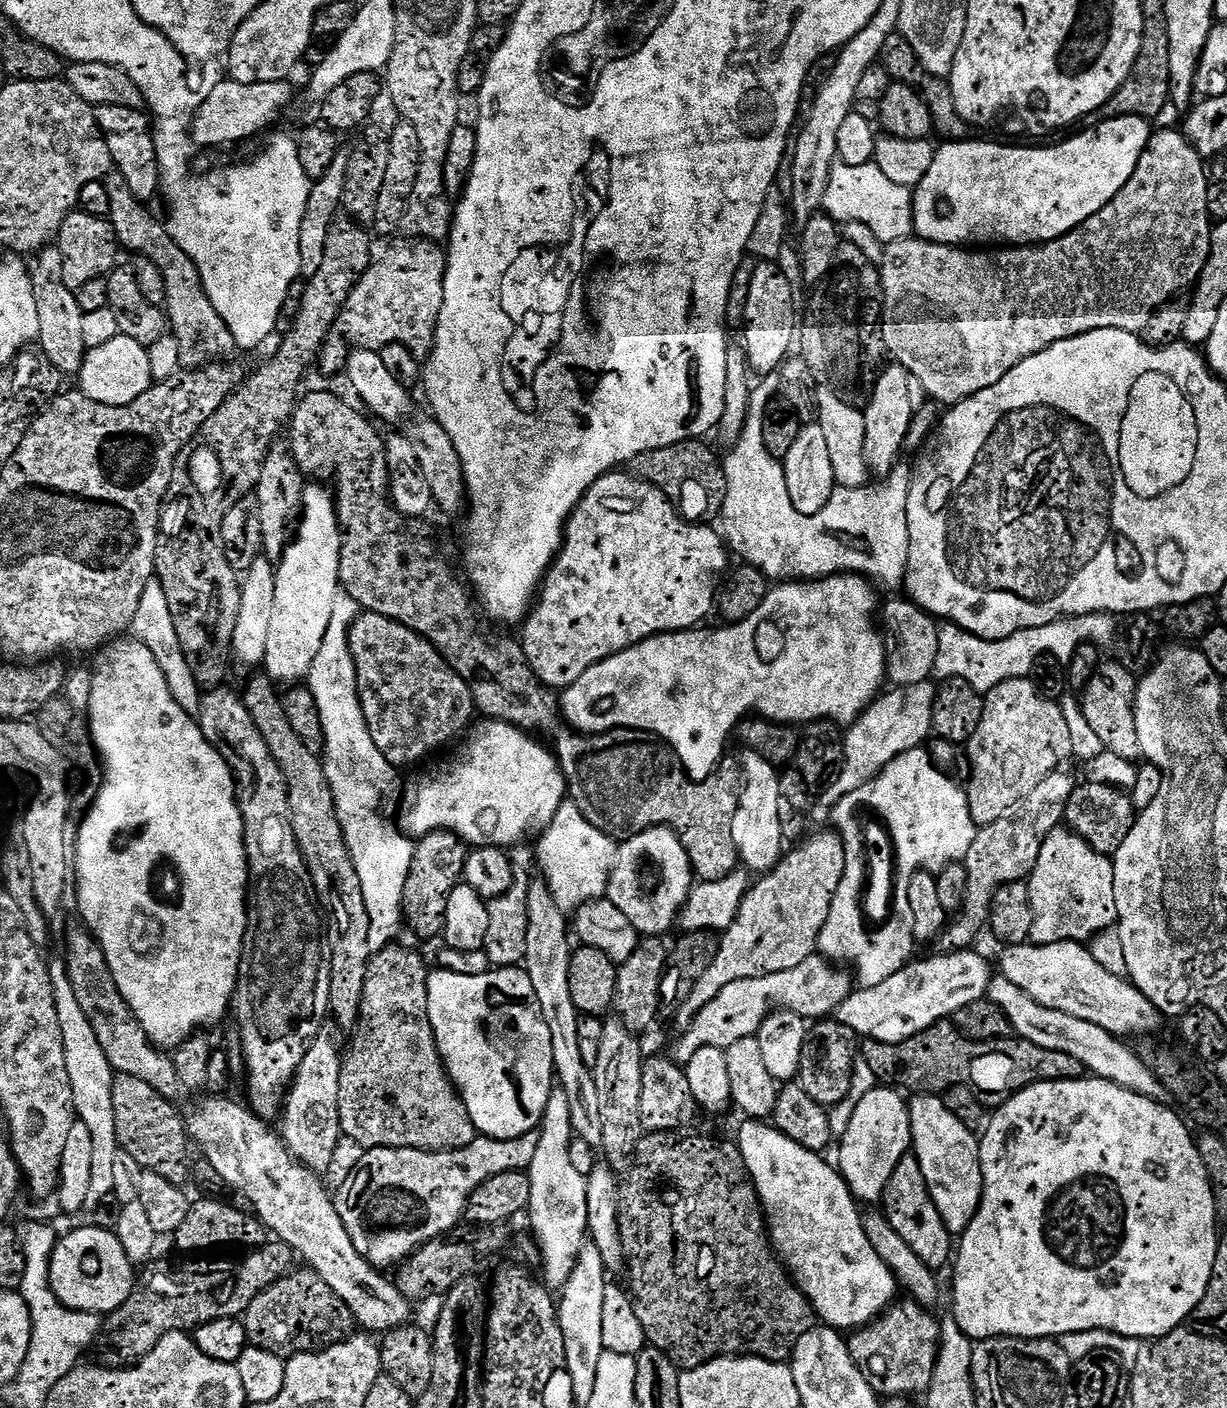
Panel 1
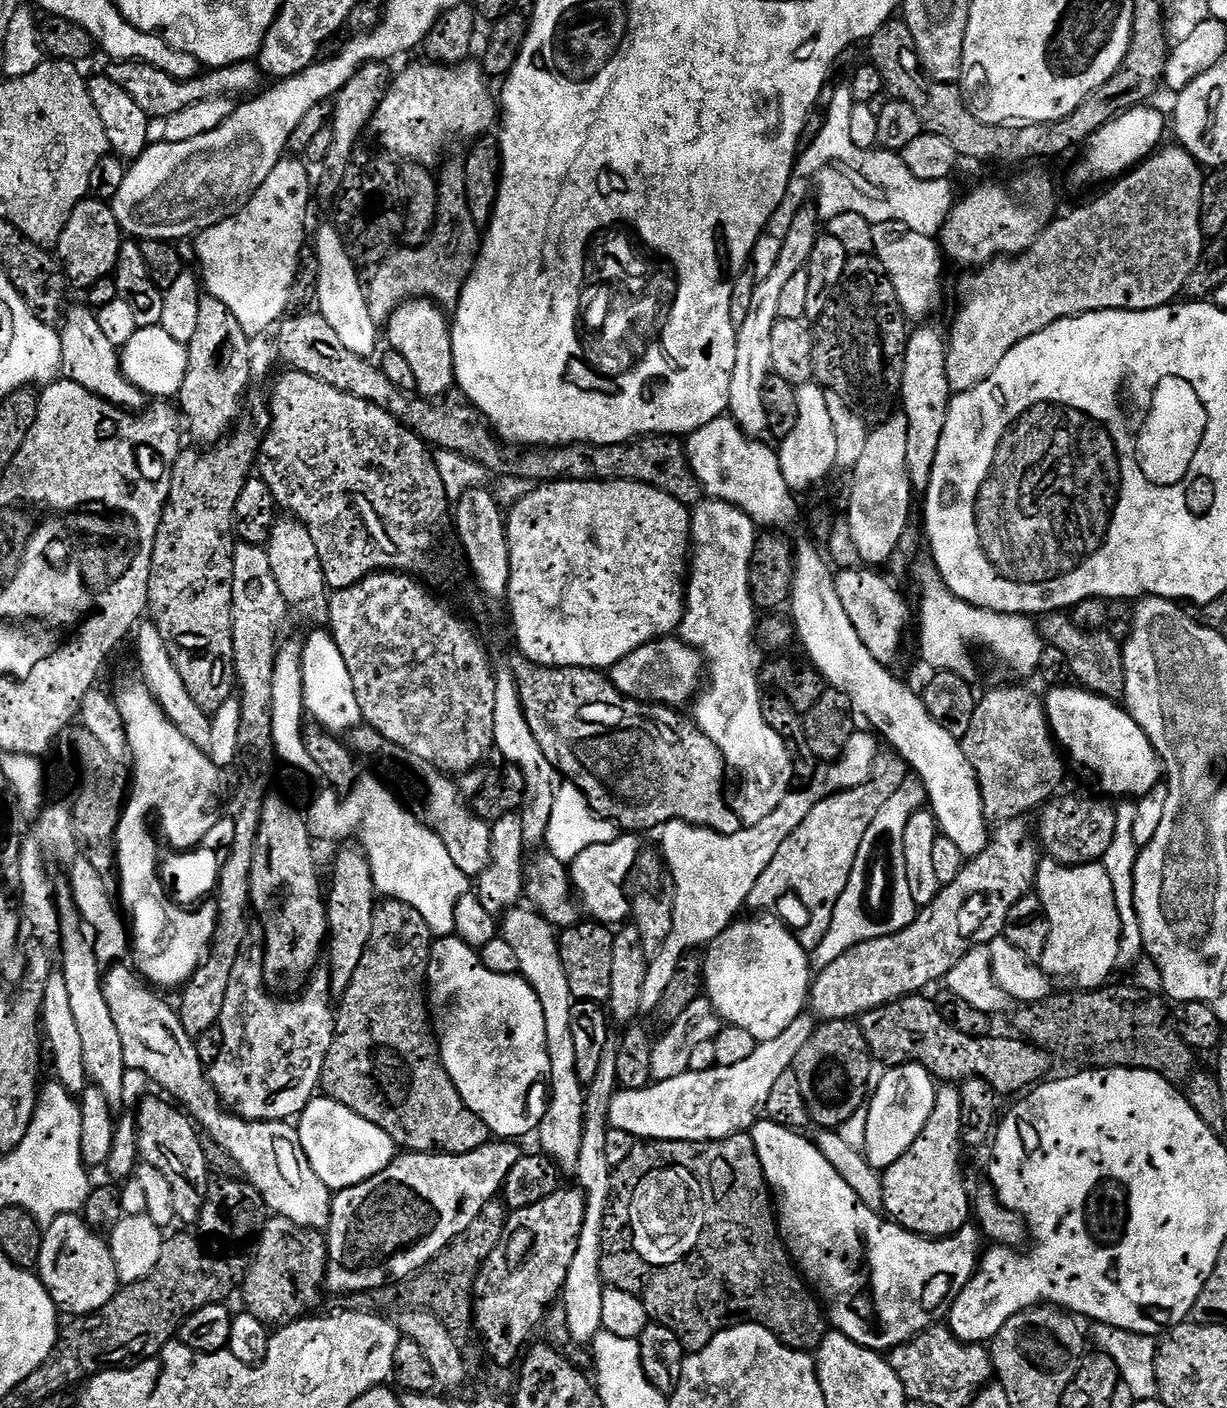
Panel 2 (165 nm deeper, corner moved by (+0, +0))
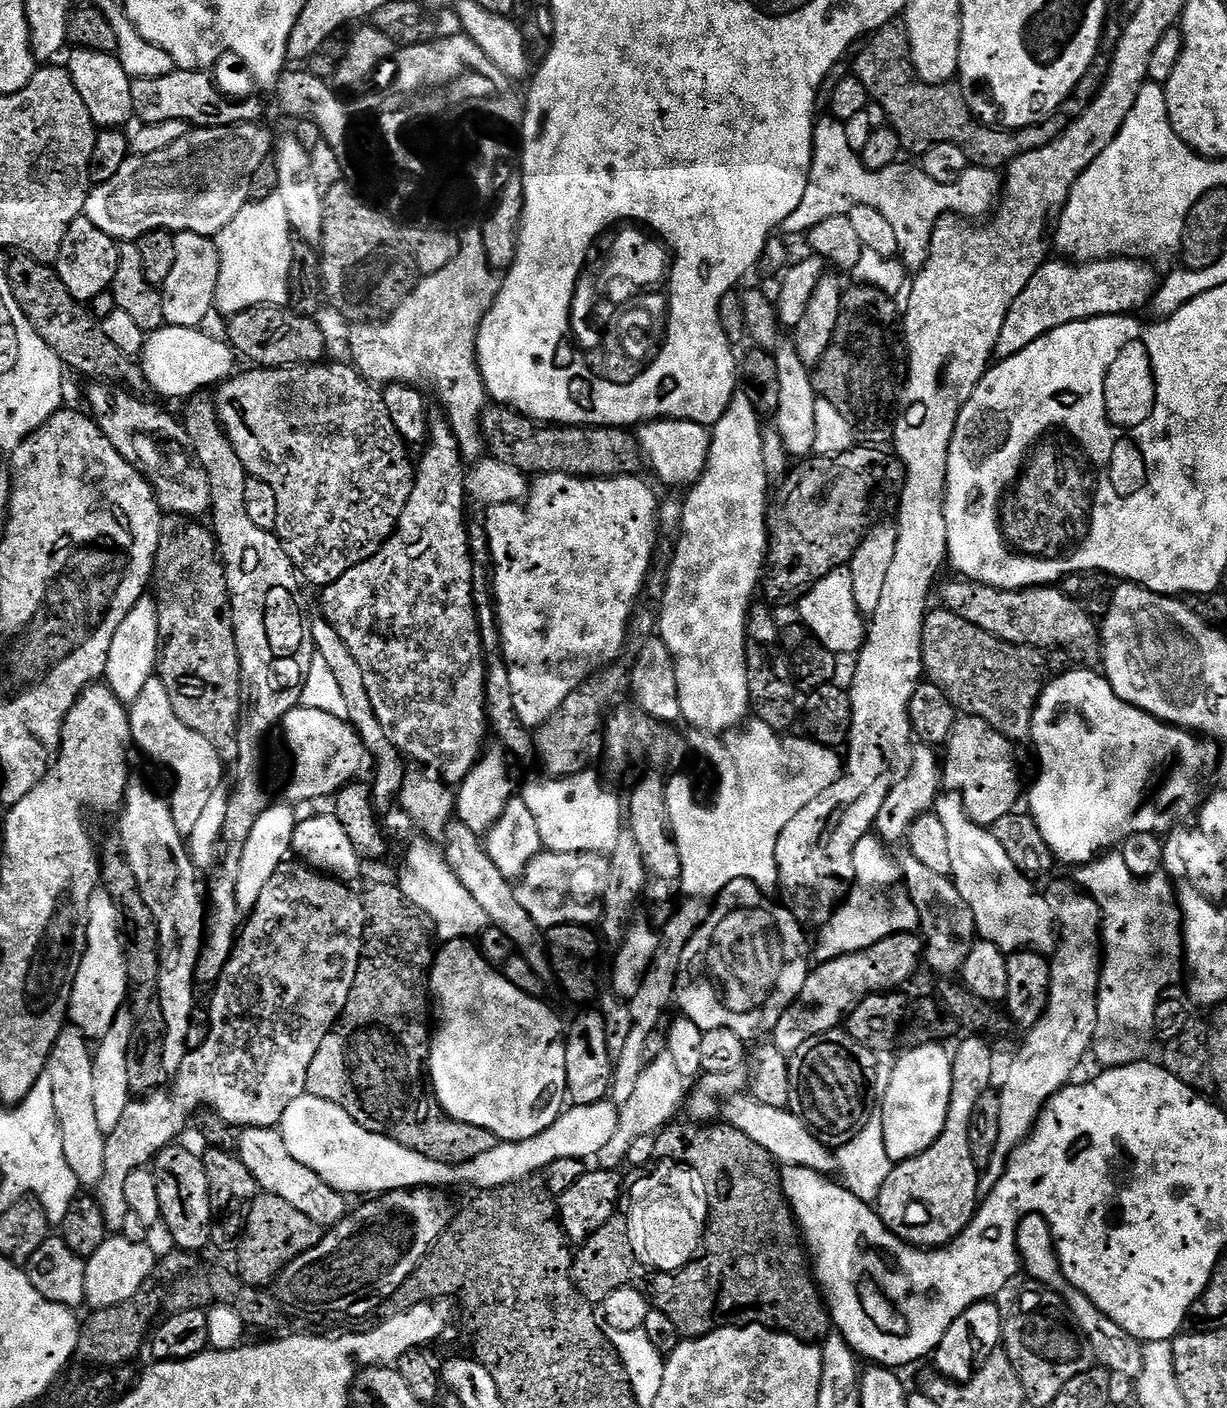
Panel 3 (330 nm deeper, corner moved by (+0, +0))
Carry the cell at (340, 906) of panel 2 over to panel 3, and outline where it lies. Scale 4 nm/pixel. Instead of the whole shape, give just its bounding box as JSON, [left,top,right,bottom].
[312,618,406,814]

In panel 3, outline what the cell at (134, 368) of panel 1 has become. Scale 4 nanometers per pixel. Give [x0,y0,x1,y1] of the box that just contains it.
[142,326,238,398]

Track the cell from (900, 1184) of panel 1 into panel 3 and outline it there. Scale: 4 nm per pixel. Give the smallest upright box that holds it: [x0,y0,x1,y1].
[878,1034,992,1248]

